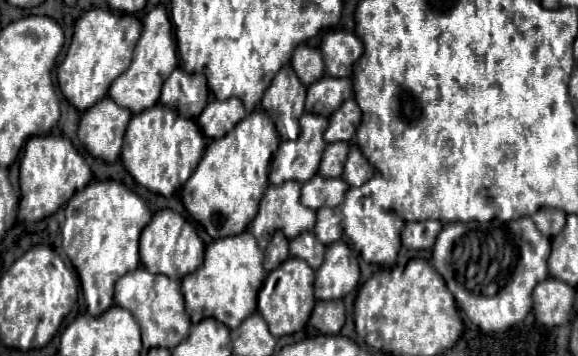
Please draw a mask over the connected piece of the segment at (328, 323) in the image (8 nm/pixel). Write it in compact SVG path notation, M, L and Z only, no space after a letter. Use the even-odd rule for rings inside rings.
M329 300L329 302L317 302L309 324L317 328L321 334L339 334L339 330L345 324L345 308L343 300Z

